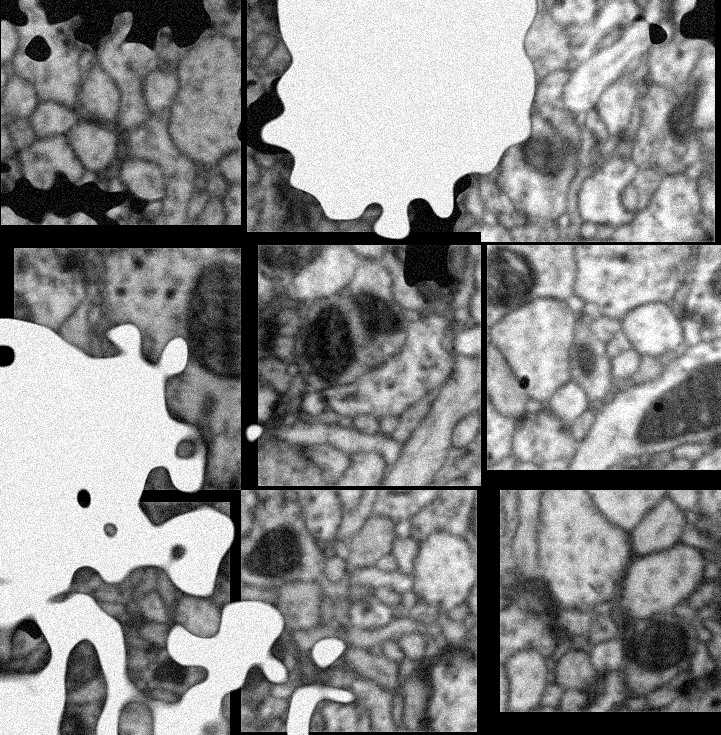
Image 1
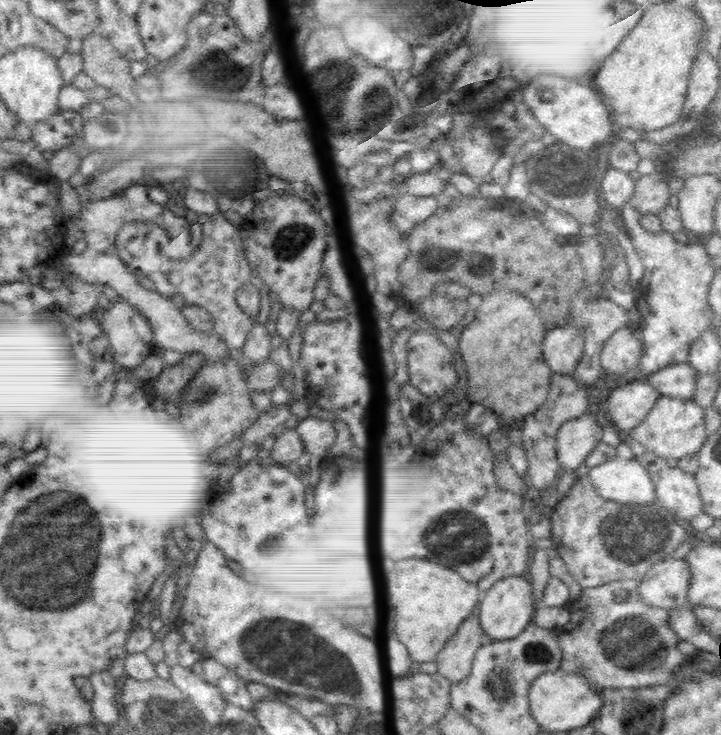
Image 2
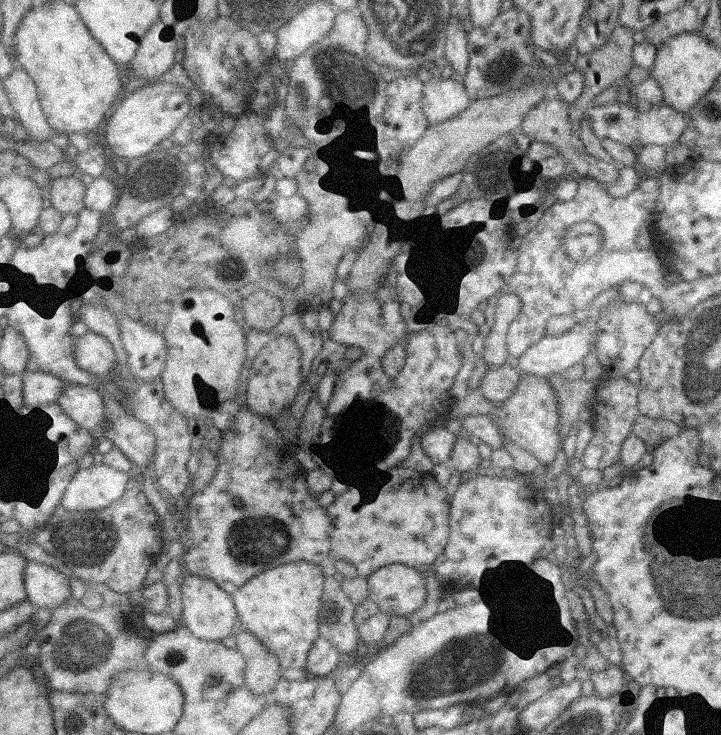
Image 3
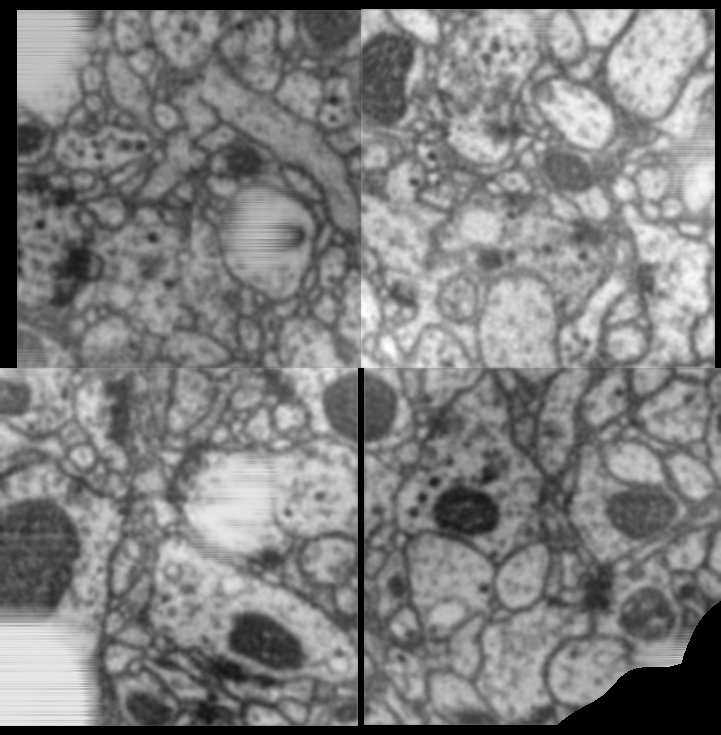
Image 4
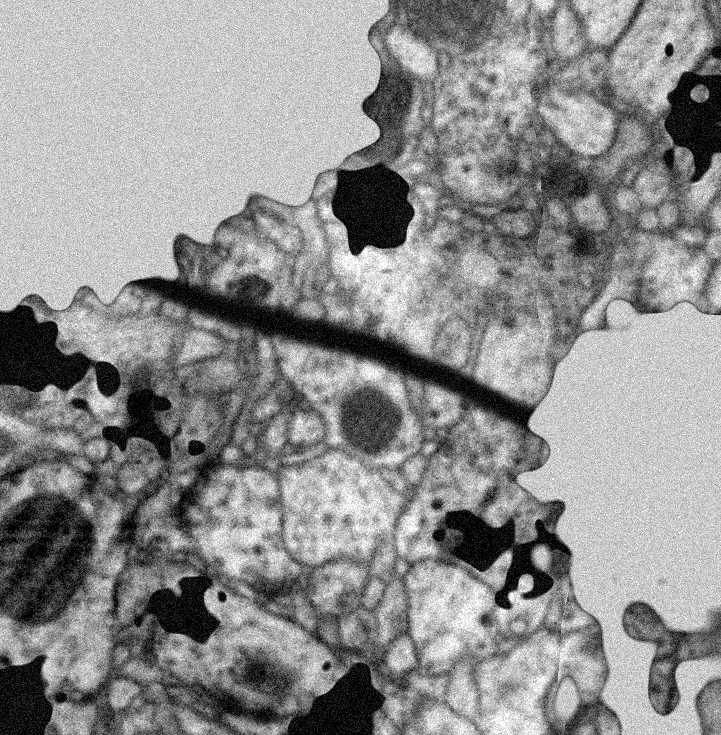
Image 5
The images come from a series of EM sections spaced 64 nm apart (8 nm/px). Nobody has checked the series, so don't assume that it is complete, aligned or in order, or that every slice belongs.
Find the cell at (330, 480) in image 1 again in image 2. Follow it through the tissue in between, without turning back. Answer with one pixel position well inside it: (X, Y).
(411, 209)

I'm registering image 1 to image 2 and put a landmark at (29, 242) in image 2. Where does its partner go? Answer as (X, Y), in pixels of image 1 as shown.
(448, 724)

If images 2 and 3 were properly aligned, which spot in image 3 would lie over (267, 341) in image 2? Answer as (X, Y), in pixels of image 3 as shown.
(489, 352)

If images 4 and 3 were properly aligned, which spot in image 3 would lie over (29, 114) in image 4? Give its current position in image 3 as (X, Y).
(704, 88)

